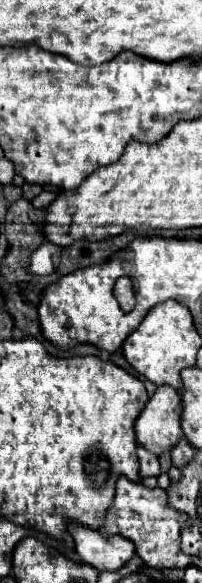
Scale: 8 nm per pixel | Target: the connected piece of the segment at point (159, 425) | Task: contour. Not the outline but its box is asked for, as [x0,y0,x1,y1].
[135,387,183,457]

